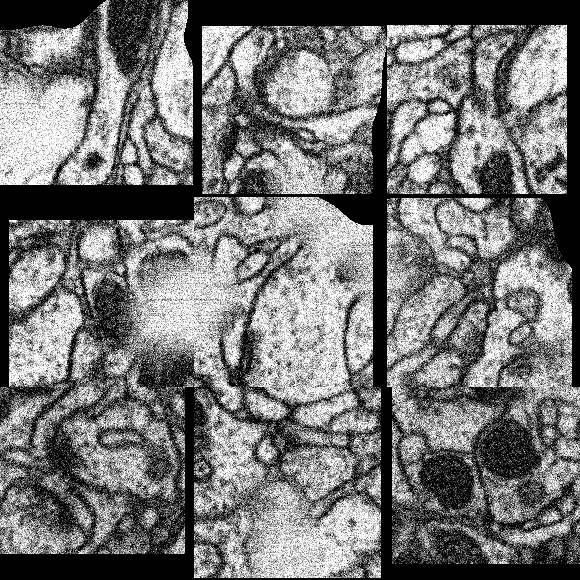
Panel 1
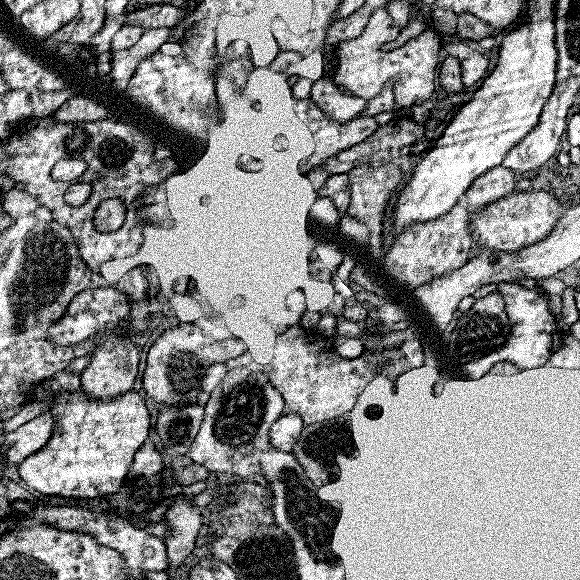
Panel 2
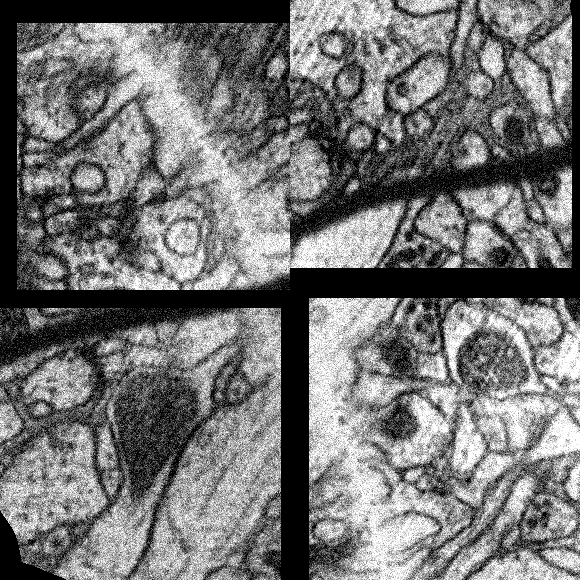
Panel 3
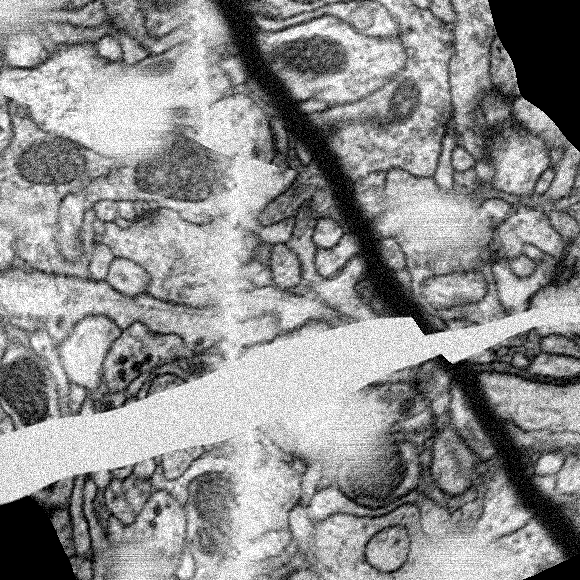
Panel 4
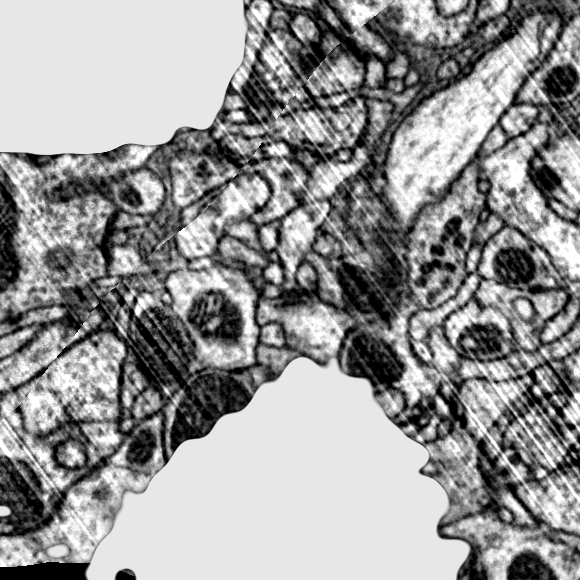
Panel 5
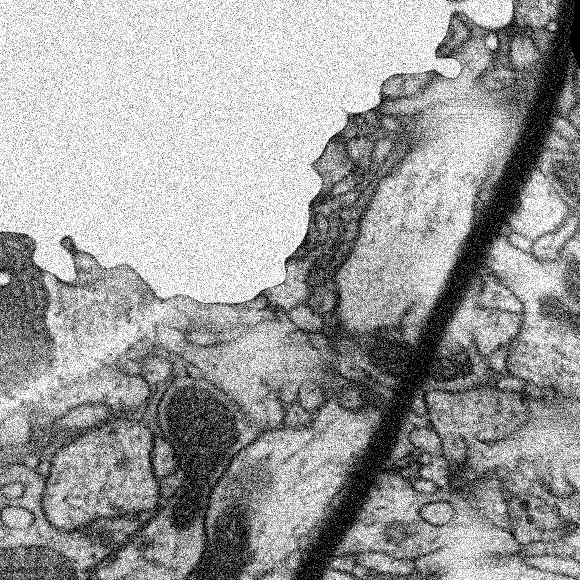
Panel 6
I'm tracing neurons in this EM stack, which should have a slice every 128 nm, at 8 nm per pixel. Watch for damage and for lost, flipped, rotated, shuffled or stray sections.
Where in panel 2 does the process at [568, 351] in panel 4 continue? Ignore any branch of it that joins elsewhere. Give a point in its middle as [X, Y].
[451, 72]

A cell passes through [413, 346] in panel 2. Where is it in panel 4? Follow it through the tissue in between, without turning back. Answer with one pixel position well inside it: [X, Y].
[258, 331]

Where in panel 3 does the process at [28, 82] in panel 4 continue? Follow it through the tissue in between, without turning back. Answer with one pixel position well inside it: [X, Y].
[55, 482]

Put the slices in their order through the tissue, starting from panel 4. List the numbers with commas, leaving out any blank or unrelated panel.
4, 2, 1, 5, 6, 3

